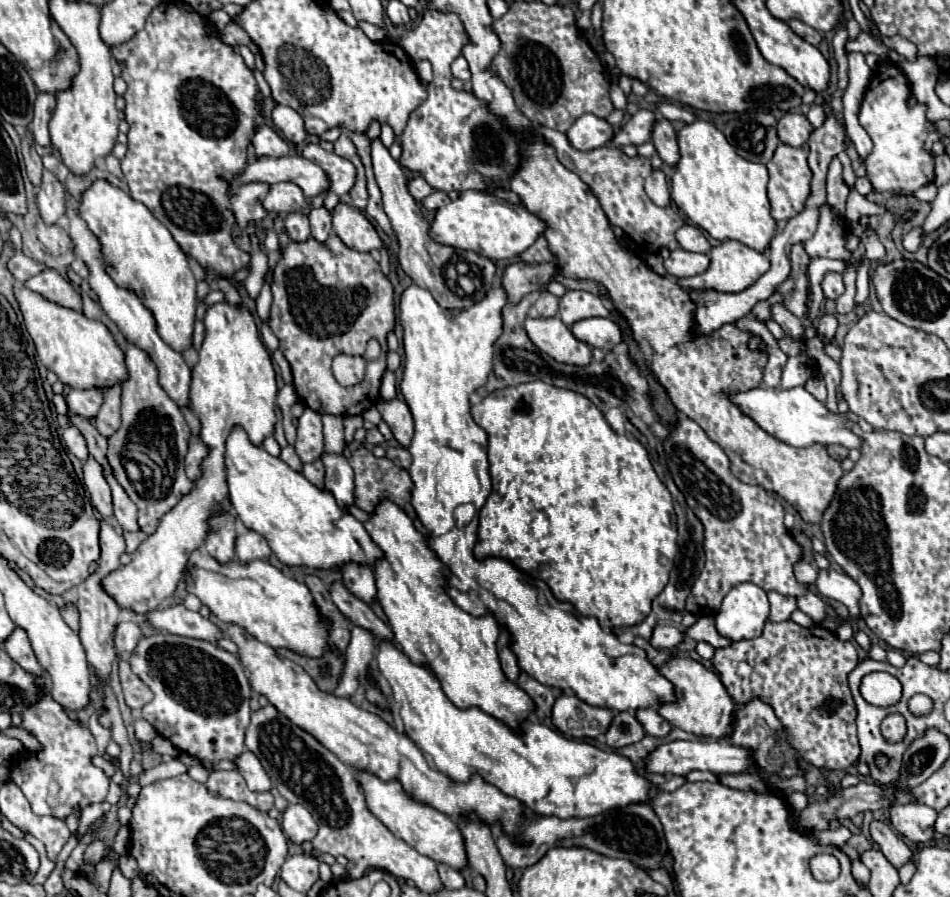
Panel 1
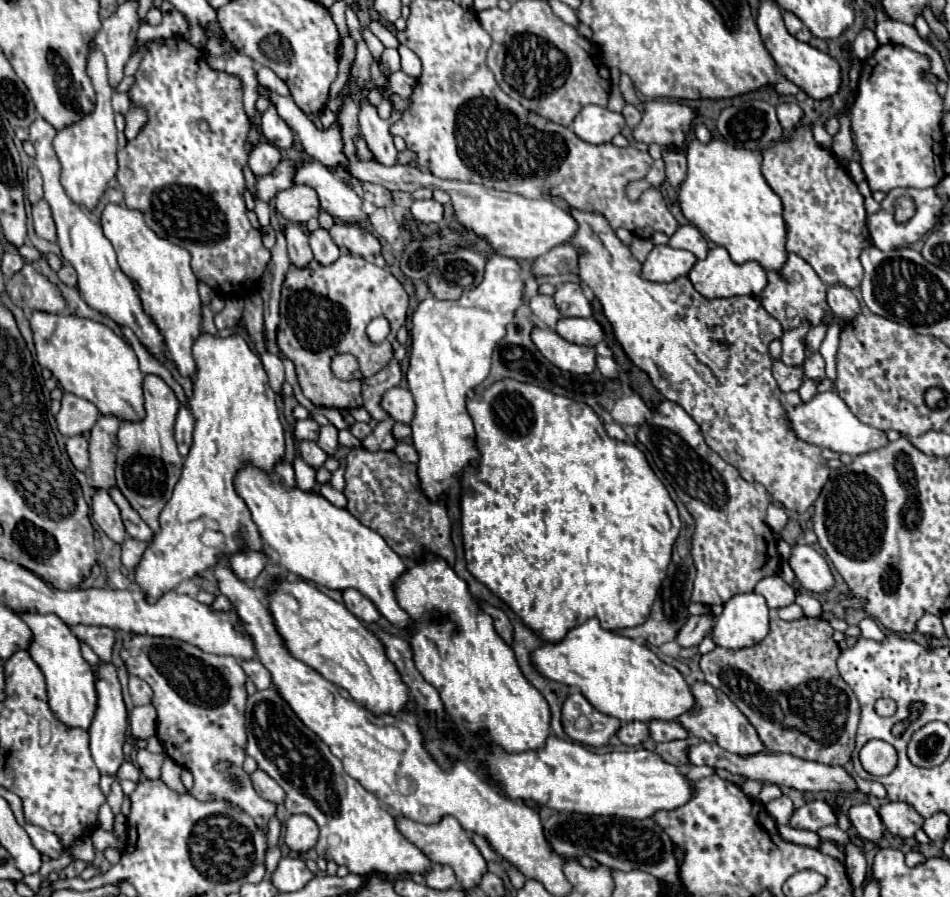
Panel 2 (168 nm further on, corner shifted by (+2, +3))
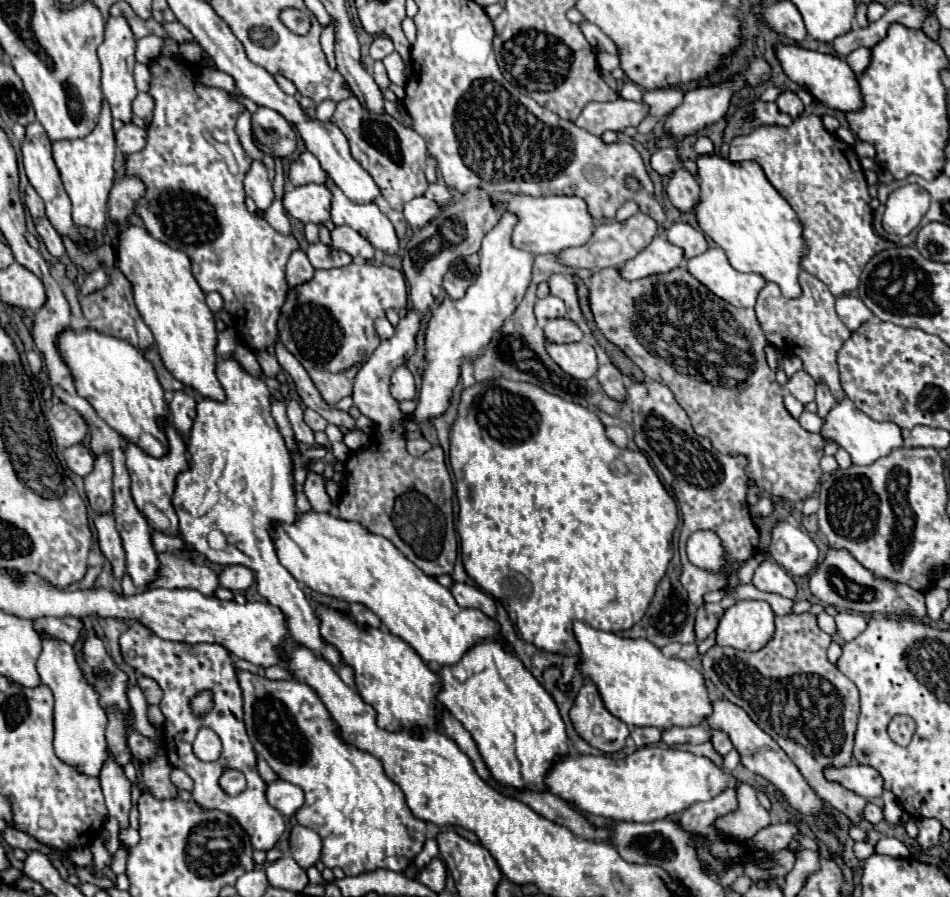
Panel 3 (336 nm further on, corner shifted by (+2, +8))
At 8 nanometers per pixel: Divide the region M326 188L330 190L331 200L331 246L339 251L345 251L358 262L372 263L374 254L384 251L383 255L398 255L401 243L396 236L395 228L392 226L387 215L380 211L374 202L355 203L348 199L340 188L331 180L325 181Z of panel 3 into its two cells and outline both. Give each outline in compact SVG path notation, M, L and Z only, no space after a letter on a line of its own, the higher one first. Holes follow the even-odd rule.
M326 180L325 185L332 195L330 220L332 226L345 224L352 227L372 243L376 252L384 251L384 256L400 253L401 243L396 236L395 228L374 202L355 203L331 180Z
M345 224L331 227L331 246L339 251L345 251L358 262L372 263L372 257L374 254L377 255L375 247L368 239Z

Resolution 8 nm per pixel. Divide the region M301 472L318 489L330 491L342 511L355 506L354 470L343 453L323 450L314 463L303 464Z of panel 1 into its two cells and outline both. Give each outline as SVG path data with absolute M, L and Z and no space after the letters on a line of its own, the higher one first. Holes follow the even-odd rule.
M323 450L319 459L325 470L325 490L334 495L342 511L348 512L349 507L355 506L355 477L349 459L343 453L327 450Z
M319 458L314 463L303 464L301 472L312 485L325 490L325 470Z

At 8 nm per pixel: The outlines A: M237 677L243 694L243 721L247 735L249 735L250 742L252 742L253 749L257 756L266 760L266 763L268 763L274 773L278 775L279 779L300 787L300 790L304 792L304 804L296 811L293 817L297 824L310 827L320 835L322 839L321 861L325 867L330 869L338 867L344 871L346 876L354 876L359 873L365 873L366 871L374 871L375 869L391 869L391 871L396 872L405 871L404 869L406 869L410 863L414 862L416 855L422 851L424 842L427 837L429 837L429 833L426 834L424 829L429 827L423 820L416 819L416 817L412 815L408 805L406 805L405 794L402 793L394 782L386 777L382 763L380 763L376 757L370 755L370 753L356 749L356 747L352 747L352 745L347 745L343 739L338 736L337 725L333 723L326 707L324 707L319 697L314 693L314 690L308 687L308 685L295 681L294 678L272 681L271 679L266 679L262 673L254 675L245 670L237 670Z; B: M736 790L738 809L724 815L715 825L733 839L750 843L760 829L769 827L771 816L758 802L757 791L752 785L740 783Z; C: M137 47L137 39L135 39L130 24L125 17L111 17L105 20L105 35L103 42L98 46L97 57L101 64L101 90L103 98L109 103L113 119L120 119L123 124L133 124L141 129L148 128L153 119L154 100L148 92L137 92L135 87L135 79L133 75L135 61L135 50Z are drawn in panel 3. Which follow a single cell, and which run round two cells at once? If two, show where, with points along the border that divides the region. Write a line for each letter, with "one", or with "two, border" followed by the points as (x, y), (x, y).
A: one
B: one
C: two, border (137, 92), (131, 105), (131, 123)

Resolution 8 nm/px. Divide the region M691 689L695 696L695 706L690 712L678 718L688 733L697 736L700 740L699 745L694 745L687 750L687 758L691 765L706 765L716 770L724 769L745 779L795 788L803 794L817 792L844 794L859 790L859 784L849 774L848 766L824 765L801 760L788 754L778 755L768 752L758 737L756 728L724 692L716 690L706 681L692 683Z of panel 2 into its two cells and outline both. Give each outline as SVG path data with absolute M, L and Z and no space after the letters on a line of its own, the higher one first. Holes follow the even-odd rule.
M706 681L692 683L691 689L695 696L695 706L690 712L678 718L689 734L697 736L699 740L716 742L724 750L738 754L738 756L748 757L766 751L764 743L756 733L756 728L750 724L748 718L738 710L724 692L716 690Z
M700 740L699 745L694 745L687 750L687 758L691 765L710 766L714 769L724 769L732 774L740 775L749 780L761 781L780 786L795 788L798 792L804 793L848 793L859 790L859 784L849 774L848 766L843 765L824 765L819 762L801 760L796 756L788 754L774 754L772 752L760 752L753 756L738 756L728 750L720 747L716 742L707 742Z

